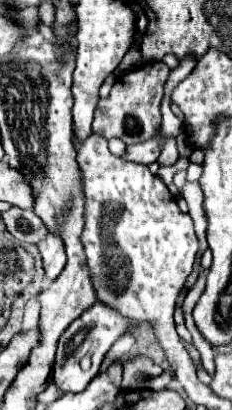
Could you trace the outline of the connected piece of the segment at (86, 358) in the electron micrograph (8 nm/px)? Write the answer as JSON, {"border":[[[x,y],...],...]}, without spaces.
{"border":[[[95,301],[79,321],[73,321],[67,331],[61,335],[59,345],[57,345],[57,357],[51,373],[51,381],[61,387],[63,391],[79,393],[87,387],[87,383],[97,375],[99,365],[105,357],[105,353],[111,349],[111,345],[125,333],[135,331],[135,321],[129,317],[123,317],[119,311],[111,309],[109,305],[103,305],[101,301]]]}

